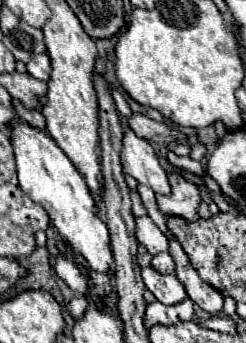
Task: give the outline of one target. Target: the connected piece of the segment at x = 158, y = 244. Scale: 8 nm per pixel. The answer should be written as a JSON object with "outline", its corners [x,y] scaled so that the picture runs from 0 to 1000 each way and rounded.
{"outline":[[[606,630],[549,636],[549,694],[573,717],[598,723],[598,735],[614,746],[687,729],[687,706],[679,706],[671,682],[614,647]]]}

